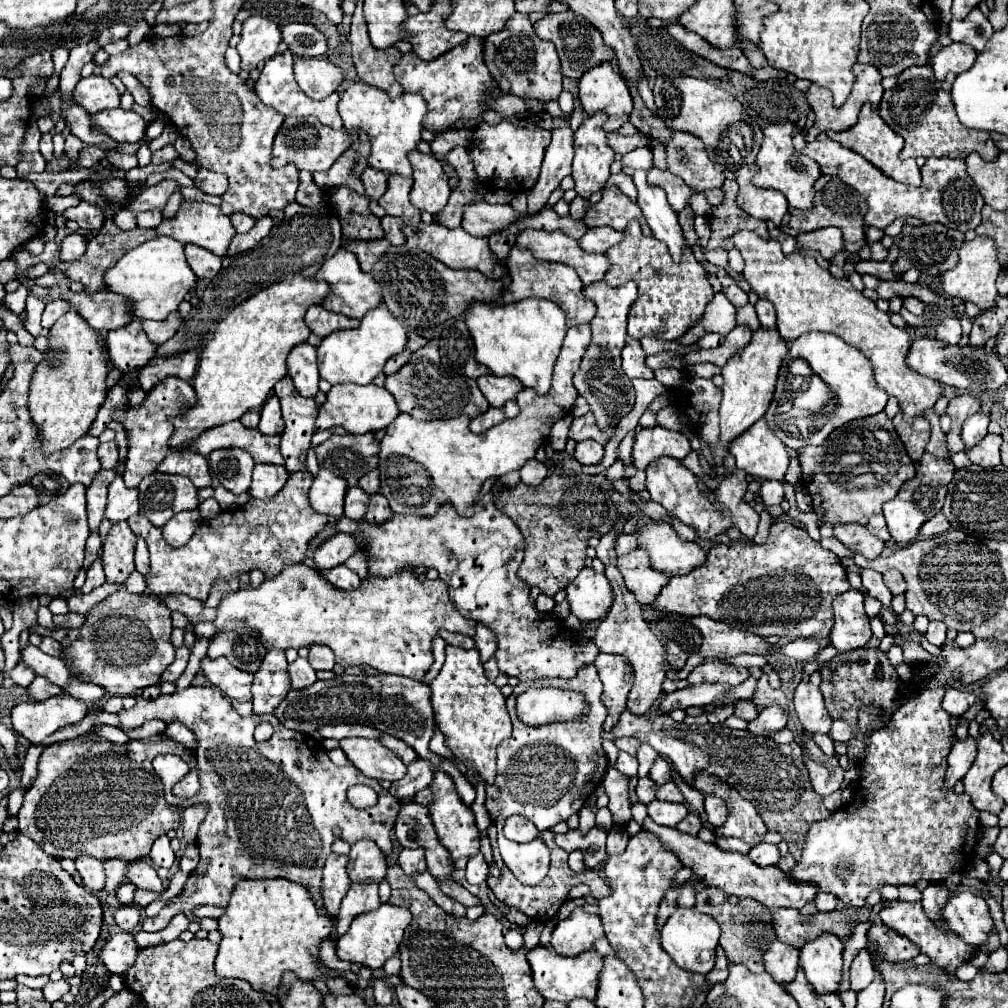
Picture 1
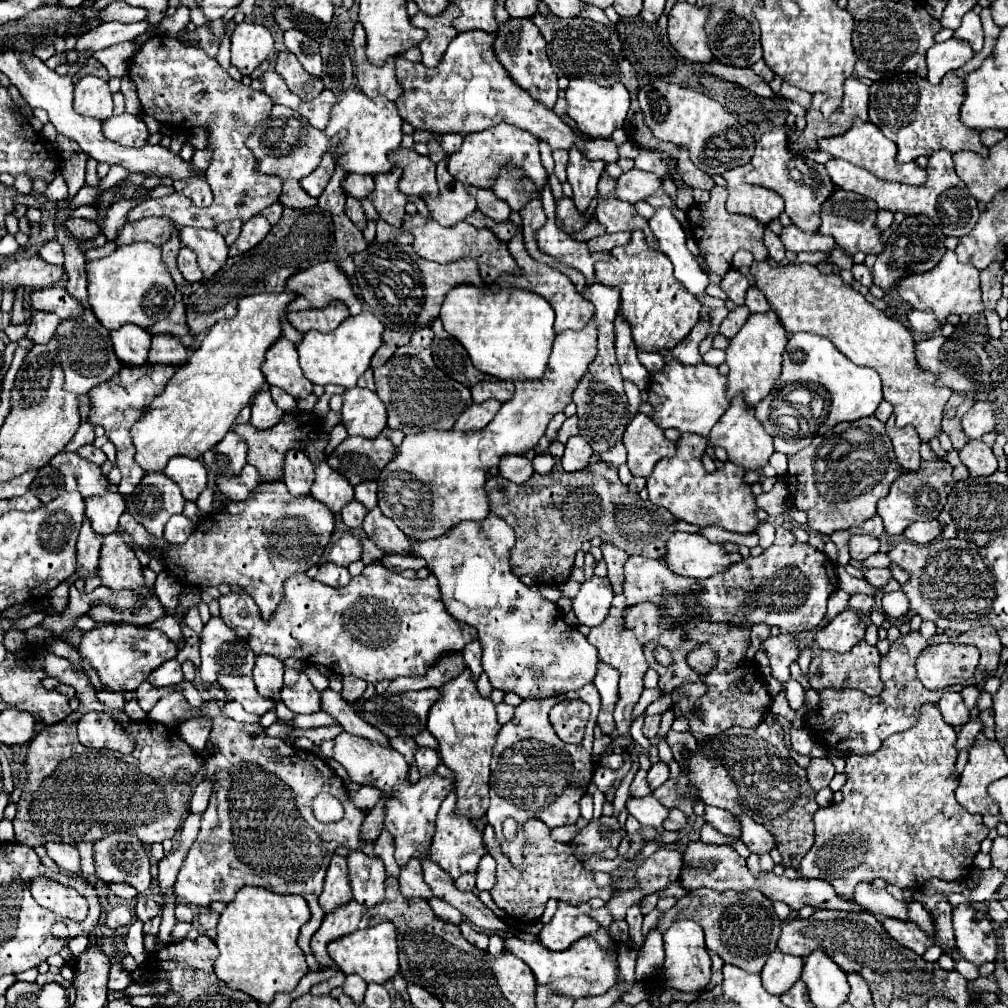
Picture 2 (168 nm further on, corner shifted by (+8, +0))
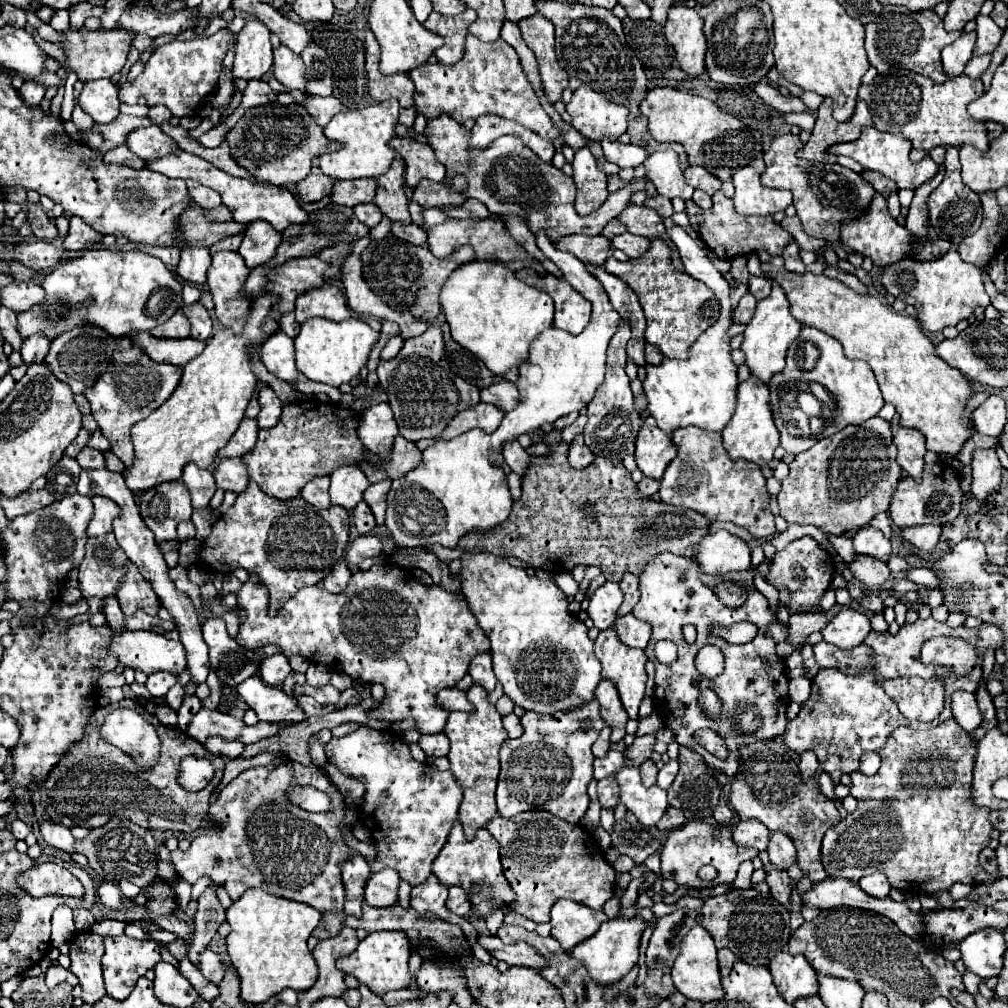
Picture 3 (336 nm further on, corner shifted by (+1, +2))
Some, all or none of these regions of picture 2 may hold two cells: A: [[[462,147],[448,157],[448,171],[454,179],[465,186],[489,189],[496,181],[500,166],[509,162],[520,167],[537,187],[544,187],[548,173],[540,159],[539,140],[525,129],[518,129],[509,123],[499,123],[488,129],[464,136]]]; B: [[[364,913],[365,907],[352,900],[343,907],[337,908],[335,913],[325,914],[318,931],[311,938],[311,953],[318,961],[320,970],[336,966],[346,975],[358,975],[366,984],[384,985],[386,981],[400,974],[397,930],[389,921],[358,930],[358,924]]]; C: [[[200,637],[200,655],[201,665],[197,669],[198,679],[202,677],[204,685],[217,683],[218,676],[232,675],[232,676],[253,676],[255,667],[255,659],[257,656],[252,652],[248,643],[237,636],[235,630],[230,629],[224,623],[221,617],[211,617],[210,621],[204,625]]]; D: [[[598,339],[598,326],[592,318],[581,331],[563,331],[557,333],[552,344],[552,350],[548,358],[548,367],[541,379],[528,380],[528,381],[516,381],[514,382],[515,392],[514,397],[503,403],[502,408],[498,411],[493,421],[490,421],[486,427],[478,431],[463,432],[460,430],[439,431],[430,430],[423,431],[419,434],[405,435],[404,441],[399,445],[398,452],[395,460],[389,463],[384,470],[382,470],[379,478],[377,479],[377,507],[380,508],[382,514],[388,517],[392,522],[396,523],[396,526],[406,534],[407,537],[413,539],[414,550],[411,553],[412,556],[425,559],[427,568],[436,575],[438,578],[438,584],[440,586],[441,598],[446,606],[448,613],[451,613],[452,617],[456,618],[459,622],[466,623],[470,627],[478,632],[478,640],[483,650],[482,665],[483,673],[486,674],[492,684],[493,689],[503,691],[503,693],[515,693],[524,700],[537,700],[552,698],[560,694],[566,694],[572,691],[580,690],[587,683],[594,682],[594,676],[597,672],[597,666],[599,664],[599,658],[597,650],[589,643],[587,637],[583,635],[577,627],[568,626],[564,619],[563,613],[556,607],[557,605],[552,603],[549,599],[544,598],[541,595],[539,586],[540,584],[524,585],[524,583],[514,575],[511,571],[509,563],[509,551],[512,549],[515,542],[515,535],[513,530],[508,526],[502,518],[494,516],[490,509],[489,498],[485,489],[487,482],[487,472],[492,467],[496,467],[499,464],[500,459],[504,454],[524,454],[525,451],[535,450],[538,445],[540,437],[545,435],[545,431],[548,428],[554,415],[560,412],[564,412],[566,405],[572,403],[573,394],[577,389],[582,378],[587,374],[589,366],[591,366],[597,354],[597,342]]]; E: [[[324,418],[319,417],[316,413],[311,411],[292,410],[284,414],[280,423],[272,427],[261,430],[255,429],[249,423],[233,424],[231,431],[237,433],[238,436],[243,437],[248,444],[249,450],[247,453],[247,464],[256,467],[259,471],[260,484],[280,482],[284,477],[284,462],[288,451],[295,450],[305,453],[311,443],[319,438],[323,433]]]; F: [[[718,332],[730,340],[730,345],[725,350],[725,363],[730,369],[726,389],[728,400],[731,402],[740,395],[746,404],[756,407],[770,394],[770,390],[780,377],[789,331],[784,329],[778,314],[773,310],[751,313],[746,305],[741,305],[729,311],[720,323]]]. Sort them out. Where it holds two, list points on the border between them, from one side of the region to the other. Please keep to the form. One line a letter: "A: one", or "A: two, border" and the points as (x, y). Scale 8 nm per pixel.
A: one
B: two, border (357, 930), (332, 940), (327, 945), (327, 954), (335, 965)
C: one
D: two, border (491, 512), (482, 520), (461, 520), (444, 534), (437, 537), (413, 540)
E: one
F: two, border (751, 313), (741, 326), (731, 339)

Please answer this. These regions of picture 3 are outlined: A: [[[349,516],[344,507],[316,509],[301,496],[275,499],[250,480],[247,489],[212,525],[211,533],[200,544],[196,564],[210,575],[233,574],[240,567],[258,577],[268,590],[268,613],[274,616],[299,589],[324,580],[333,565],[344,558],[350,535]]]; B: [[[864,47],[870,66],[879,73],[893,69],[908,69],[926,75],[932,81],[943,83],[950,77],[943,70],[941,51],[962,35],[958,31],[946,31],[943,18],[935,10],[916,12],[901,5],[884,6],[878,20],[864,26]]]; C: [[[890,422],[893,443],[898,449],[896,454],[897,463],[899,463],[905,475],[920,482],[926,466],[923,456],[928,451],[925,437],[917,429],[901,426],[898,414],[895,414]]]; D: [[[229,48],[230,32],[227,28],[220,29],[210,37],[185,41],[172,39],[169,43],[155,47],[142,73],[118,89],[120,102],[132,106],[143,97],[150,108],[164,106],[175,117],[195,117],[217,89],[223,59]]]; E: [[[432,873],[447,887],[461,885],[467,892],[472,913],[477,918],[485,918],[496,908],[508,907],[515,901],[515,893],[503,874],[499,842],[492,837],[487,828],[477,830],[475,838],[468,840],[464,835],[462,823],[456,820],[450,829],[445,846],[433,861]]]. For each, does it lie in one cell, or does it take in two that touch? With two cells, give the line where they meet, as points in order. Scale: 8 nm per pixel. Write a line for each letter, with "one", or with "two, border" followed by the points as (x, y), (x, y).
A: one
B: one
C: one
D: one
E: one

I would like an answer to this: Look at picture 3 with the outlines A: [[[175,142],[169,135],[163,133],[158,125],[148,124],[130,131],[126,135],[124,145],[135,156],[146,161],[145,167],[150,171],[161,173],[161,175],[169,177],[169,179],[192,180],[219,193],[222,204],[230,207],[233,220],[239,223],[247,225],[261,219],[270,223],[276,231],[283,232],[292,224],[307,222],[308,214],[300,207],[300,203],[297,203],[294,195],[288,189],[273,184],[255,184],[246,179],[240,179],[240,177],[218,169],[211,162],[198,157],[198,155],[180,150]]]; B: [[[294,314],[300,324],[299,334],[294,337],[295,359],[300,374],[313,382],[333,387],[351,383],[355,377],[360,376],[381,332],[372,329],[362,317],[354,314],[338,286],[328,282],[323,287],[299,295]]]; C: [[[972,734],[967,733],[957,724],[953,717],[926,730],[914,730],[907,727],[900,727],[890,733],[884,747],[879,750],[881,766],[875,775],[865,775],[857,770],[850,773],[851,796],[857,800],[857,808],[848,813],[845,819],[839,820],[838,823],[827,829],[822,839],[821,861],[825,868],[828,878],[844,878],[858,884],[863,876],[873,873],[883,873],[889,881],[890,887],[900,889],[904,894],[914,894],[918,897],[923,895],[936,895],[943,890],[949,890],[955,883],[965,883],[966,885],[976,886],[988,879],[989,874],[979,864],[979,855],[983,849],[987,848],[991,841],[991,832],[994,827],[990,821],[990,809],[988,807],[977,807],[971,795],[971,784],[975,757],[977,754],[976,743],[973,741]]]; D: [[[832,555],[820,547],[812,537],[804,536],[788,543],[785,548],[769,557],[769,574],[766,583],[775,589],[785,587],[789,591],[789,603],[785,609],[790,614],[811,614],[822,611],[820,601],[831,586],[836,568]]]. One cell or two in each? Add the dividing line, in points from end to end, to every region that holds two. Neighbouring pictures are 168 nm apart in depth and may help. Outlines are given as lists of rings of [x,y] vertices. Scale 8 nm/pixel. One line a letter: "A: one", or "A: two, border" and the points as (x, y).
A: two, border (179, 150), (162, 156), (146, 162)
B: two, border (356, 316), (337, 321), (313, 316), (300, 324)
C: one
D: one

